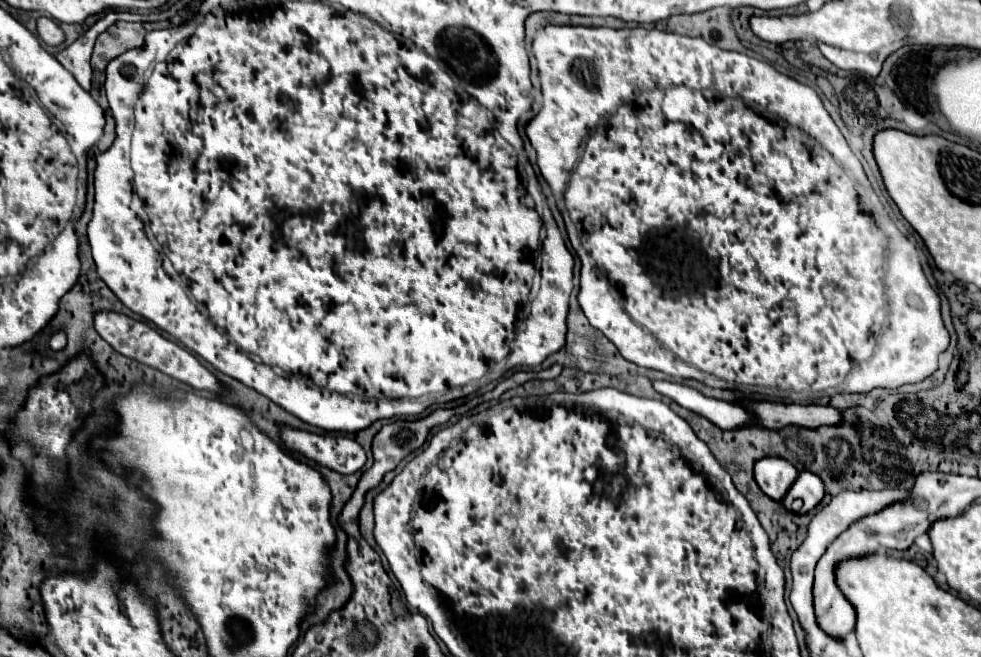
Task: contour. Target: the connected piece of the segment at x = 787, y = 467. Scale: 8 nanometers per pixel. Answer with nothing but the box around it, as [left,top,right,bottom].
[755,458,797,502]

